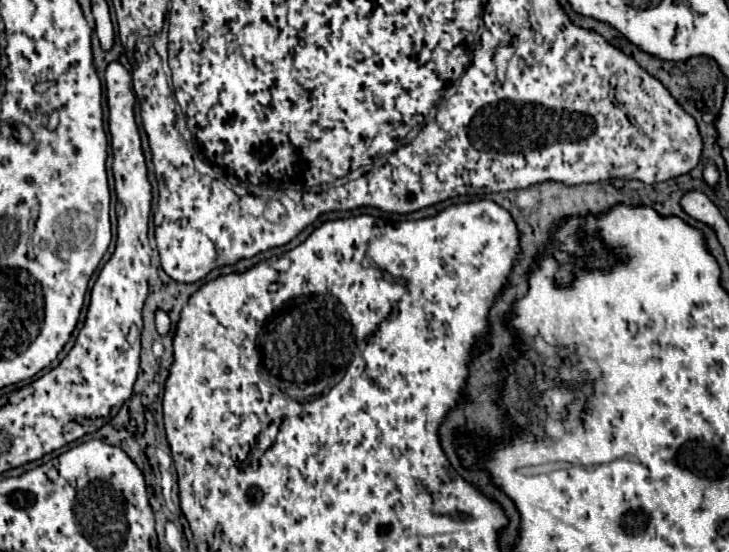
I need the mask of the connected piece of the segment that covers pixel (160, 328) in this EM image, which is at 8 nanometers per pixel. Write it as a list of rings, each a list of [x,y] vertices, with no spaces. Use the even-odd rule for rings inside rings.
[[[161,310],[156,312],[155,322],[157,322],[157,332],[159,332],[161,336],[169,334],[169,330],[171,330],[171,320],[169,320],[169,316],[166,312],[161,312]]]

